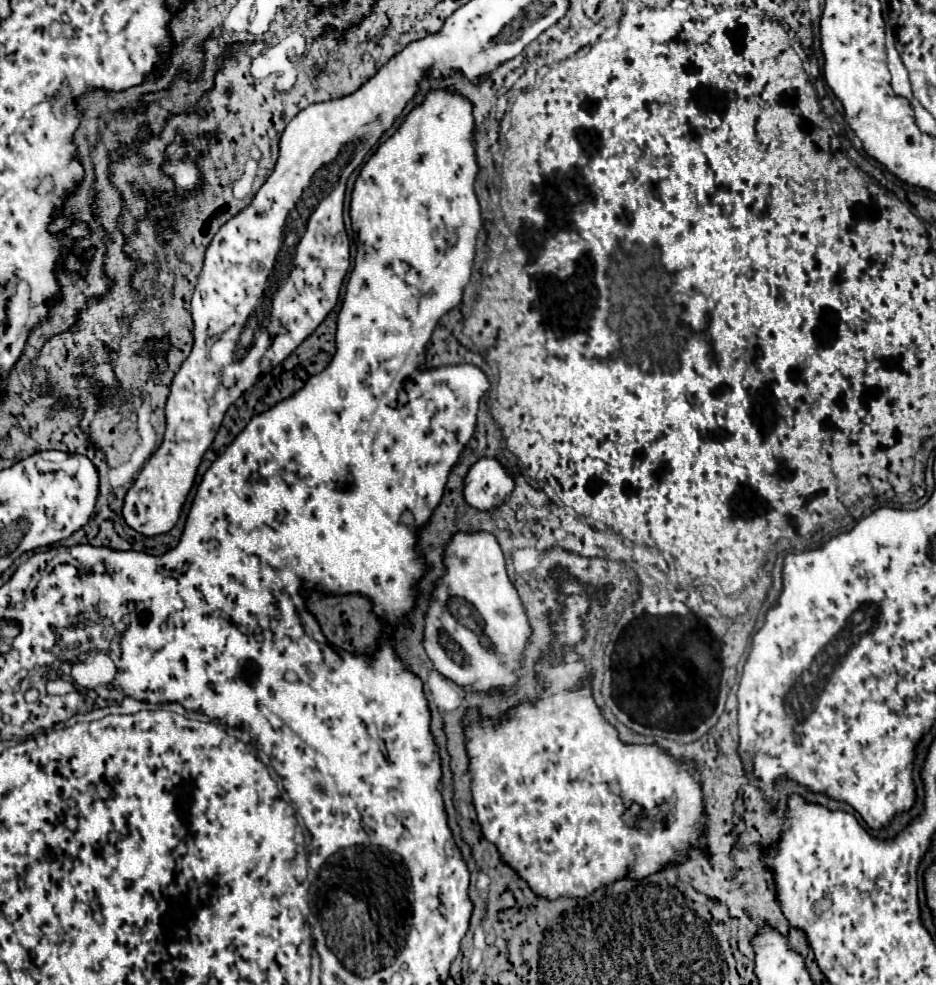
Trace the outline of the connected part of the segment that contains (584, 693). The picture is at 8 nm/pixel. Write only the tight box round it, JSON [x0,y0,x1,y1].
[464,656,704,898]

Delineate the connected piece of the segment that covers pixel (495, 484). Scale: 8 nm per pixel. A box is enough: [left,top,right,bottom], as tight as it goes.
[464,458,514,510]

